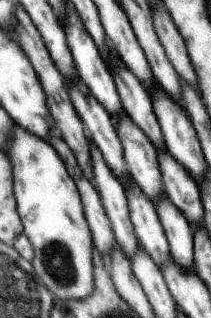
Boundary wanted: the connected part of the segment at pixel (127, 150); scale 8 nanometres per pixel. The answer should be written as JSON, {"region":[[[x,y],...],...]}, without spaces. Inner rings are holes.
{"region":[[[122,108],[113,123],[122,143],[122,154],[130,178],[155,204],[163,192],[154,146],[143,131],[123,112]]]}

